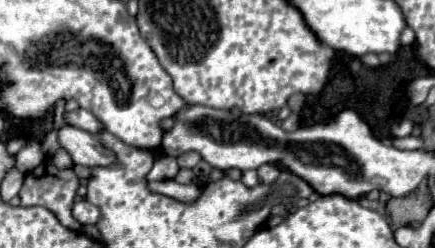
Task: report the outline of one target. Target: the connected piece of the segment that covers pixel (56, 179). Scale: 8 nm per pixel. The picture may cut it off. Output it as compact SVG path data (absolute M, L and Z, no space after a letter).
M51 158L25 174L19 198L21 206L45 206L49 208L61 224L71 230L81 230L81 224L73 220L71 208L79 188L79 178L73 168L55 168Z

